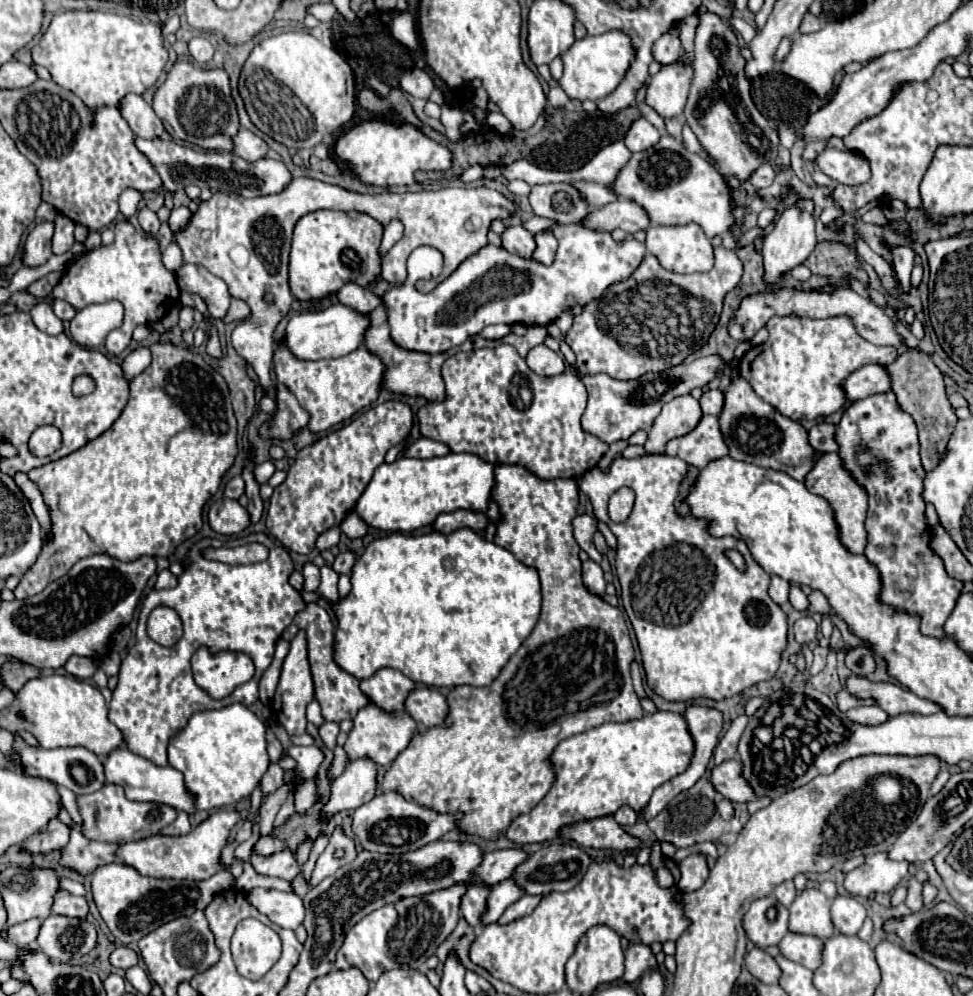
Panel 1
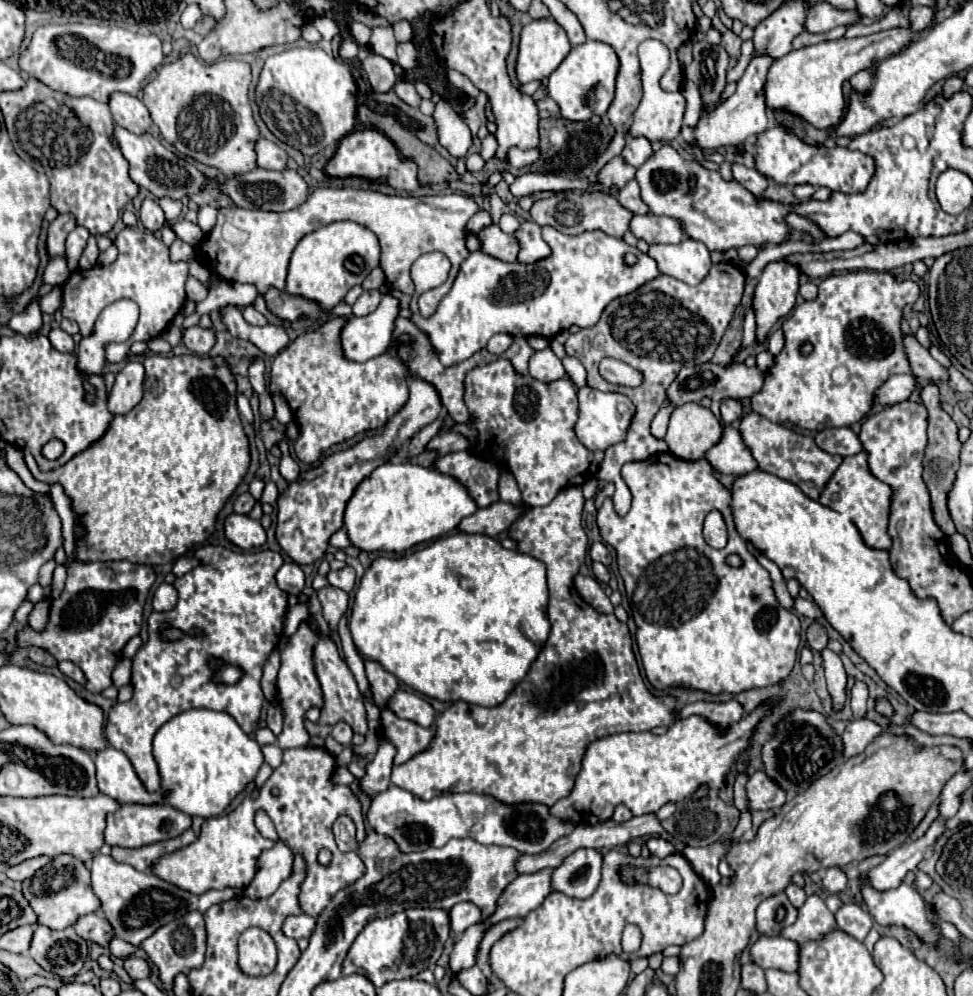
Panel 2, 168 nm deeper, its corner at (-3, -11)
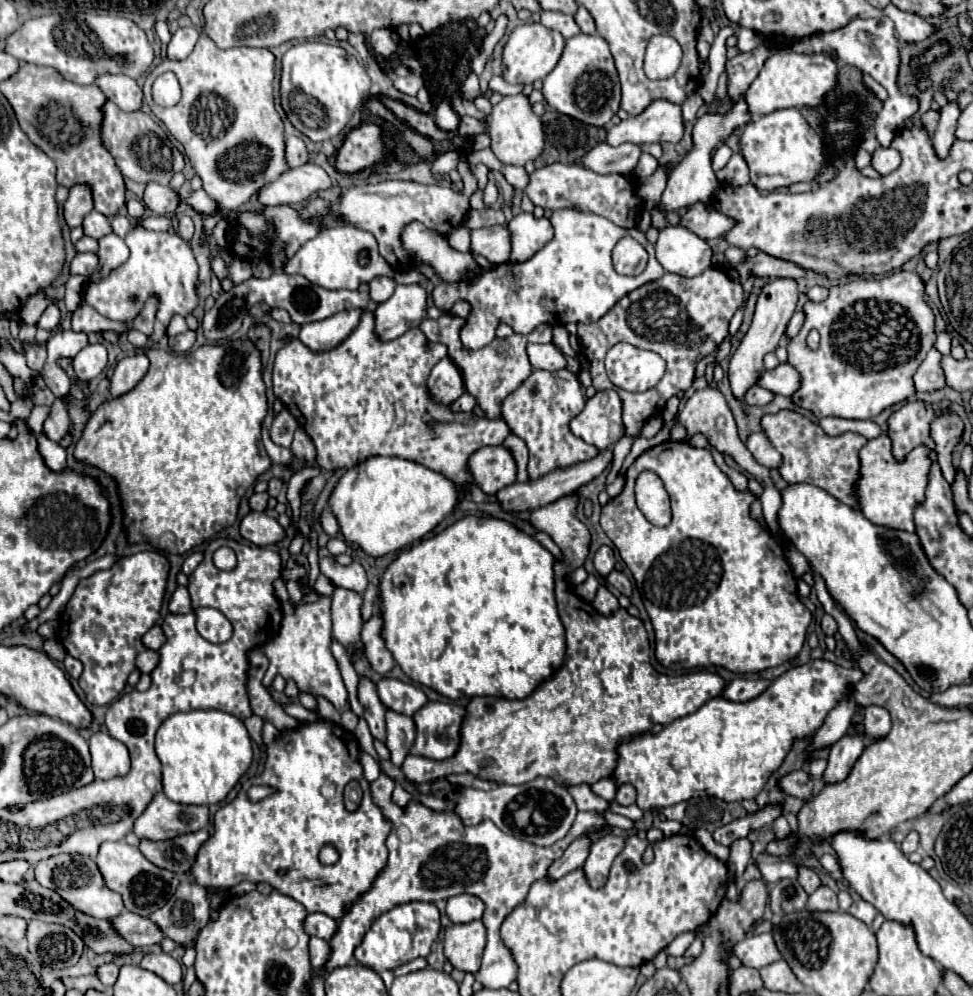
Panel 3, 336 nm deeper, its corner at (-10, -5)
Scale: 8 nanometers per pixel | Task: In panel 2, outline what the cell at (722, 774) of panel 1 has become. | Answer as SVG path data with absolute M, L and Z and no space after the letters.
M758 770L746 782L746 798L752 810L778 810L786 802L786 792Z

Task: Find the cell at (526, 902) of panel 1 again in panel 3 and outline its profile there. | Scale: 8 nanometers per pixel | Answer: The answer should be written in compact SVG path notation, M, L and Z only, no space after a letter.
M481 920L467 924L451 924L445 928L443 952L447 960L463 972L475 974L479 970L487 930Z

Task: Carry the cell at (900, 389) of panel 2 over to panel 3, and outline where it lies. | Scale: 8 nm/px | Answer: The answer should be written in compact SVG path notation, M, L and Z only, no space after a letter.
M933 348L927 354L923 364L915 372L913 382L915 382L917 392L935 392L935 390L941 390L945 386L945 376L943 376L943 368L941 368L941 352L939 350Z

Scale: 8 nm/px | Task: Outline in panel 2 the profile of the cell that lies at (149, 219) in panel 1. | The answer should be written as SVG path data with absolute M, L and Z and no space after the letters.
M144 200L144 202L142 202L140 220L142 220L144 228L150 230L150 232L156 232L156 230L160 230L160 228L166 224L164 212L162 212L162 208L160 208L154 200Z

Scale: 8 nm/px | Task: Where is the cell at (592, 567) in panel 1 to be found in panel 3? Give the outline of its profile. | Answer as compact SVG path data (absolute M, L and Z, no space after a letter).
M601 586L601 588L597 590L597 596L595 596L595 600L593 600L593 606L595 606L595 610L599 610L603 616L615 614L615 610L619 610L617 598L615 598L605 586Z

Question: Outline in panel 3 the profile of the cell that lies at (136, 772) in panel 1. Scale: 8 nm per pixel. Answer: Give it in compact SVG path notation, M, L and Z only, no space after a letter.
M95 732L89 738L91 750L91 768L97 780L111 780L117 776L125 776L131 768L129 752L125 744L111 738L105 732Z

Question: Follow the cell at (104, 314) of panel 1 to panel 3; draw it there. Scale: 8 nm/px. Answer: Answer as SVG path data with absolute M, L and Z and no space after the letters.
M89 344L71 360L71 366L81 382L91 380L107 366L107 348L103 344Z

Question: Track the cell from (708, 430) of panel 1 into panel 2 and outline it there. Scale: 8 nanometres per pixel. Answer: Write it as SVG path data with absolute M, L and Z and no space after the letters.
M732 426L724 428L724 436L704 454L704 460L710 462L714 470L734 476L748 474L758 468L750 450L744 446L740 432Z

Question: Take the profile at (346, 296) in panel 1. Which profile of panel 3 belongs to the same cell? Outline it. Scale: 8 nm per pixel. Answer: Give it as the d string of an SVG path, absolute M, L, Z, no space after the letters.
M379 276L379 278L373 278L369 286L371 286L371 300L385 302L395 290L395 280L389 276Z

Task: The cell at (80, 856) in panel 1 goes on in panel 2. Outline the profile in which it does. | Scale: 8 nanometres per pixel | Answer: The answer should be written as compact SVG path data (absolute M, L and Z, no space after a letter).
M188 828L186 832L182 832L180 836L172 838L172 840L164 840L164 842L156 842L150 846L142 846L142 848L112 848L112 858L120 860L122 864L132 864L132 868L140 870L140 872L148 872L150 866L164 854L170 854L178 848L184 848L188 844L192 844L196 840L194 832Z

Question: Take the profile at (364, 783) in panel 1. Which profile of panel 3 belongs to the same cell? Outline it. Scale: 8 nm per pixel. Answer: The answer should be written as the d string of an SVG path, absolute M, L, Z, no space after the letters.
M387 710L387 740L385 746L391 752L391 762L401 766L415 742L415 722L411 716Z

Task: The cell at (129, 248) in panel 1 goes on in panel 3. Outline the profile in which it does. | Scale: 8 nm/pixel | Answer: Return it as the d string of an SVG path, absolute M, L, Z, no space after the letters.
M137 226L127 234L127 246L131 250L129 260L117 270L113 270L101 282L91 282L83 300L105 318L131 320L141 312L141 306L149 296L153 294L159 296L159 312L155 318L155 342L159 342L159 338L165 336L165 328L175 314L187 316L195 310L199 302L197 296L199 266L189 244L177 234L151 232Z

